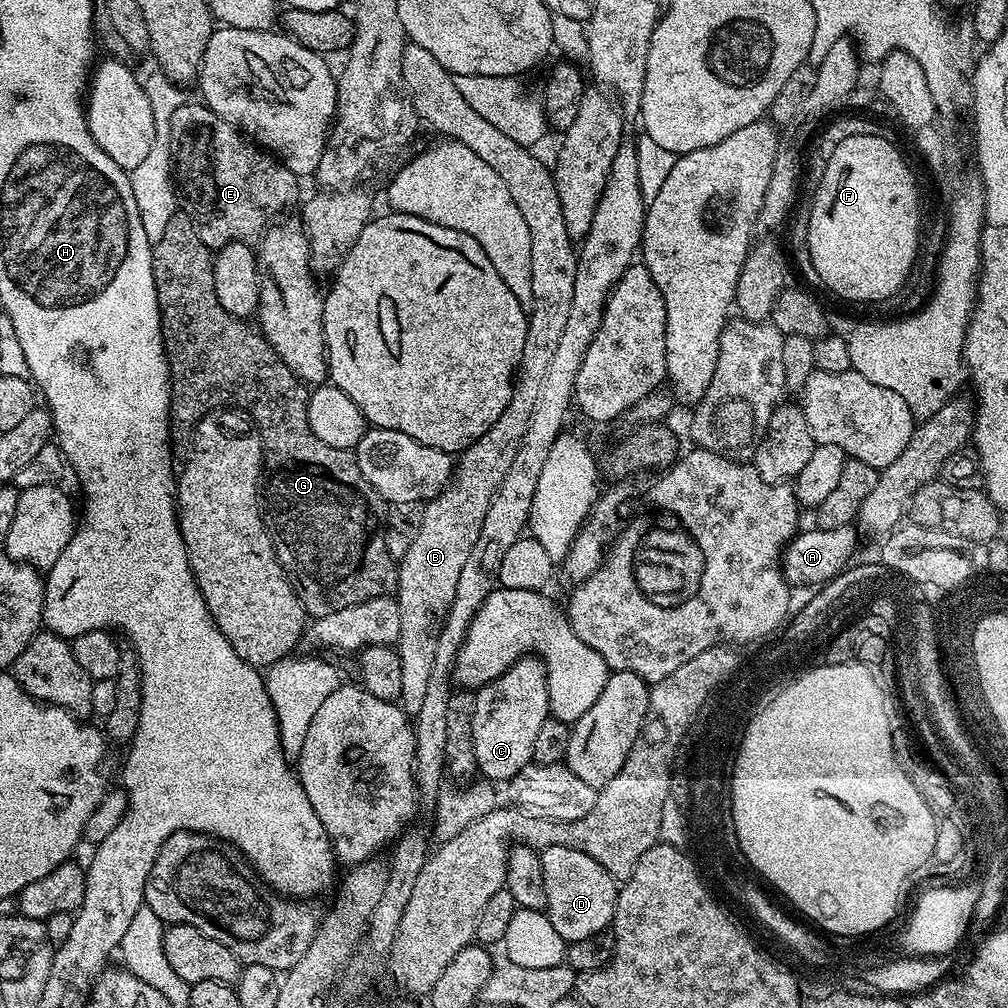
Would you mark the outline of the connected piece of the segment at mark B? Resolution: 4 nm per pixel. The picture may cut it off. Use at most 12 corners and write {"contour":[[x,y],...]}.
{"contour":[[405,43],[417,117],[470,146],[530,229],[526,342],[506,410],[424,504],[394,593],[408,717],[574,299],[556,177]]}

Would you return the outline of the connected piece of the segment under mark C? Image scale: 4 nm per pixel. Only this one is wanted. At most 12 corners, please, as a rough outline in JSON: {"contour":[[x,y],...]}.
{"contour":[[529,654],[475,693],[479,775],[532,763],[550,719],[548,674]]}

